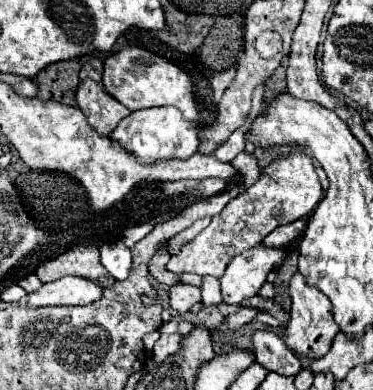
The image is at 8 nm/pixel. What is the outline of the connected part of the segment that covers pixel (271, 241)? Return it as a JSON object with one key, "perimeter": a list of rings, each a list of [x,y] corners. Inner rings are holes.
{"perimeter":[[[307,218],[295,220],[295,222],[285,224],[285,226],[279,226],[271,234],[267,234],[263,238],[263,246],[267,246],[267,248],[283,248],[283,246],[289,246],[295,238],[299,238],[303,234],[305,226],[307,226]]]}

